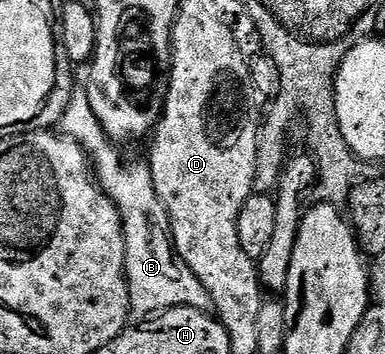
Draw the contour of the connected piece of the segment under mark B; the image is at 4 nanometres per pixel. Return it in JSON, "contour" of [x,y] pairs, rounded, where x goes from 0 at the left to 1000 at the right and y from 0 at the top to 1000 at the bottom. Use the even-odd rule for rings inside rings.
{"contour":[[[195,251],[187,282],[156,347],[156,367],[169,387],[182,390],[197,407],[208,407],[213,427],[239,460],[239,500],[255,528],[273,542],[301,576],[301,588],[317,613],[317,664],[322,667],[322,746],[327,749],[327,799],[340,850],[384,847],[400,853],[403,879],[429,881],[447,870],[509,870],[512,876],[553,879],[551,836],[540,836],[540,814],[509,791],[499,757],[478,746],[478,734],[452,709],[452,675],[442,669],[442,613],[416,565],[405,554],[405,537],[395,520],[387,466],[358,458],[325,458],[317,449],[309,404],[270,373],[260,339],[249,339],[249,316],[239,316],[239,294],[229,294],[229,271],[221,251]]]}

